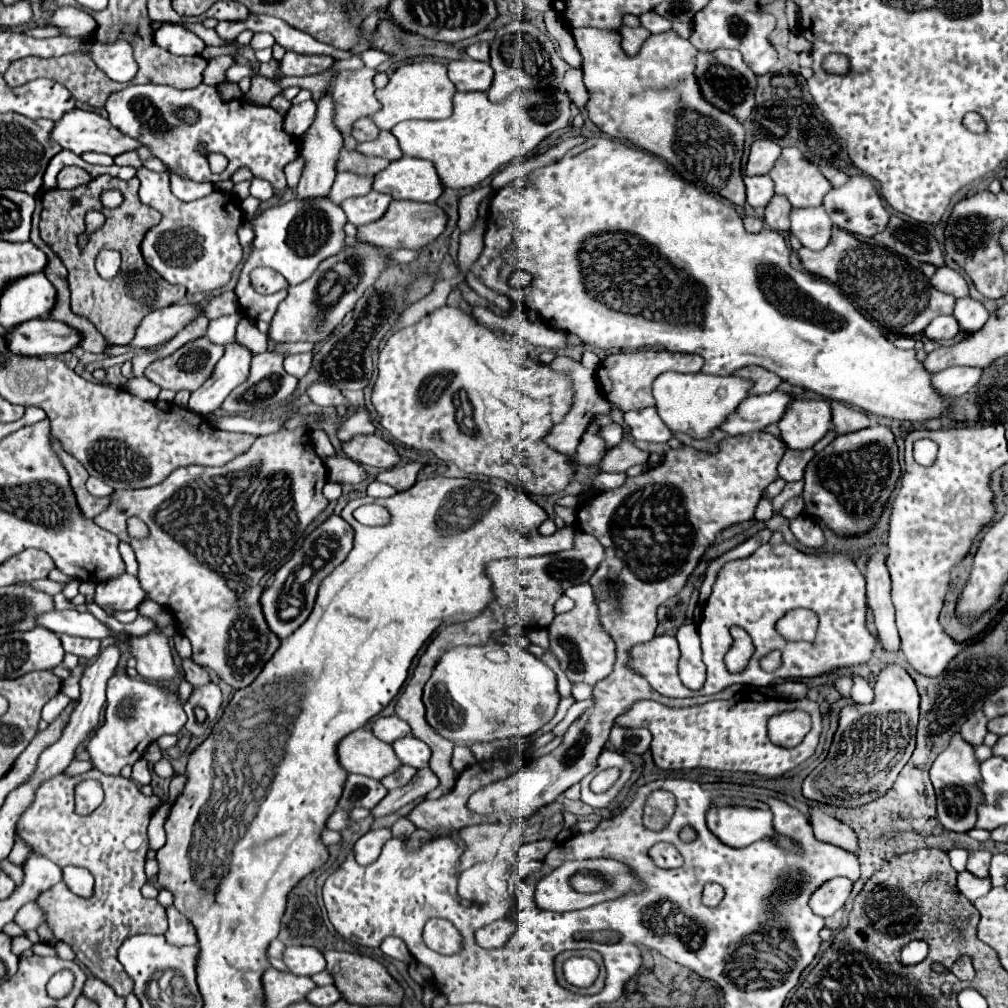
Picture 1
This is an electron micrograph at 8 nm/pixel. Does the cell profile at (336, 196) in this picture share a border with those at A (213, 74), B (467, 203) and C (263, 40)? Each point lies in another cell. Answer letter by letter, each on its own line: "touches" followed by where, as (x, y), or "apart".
A: apart
B: apart
C: apart

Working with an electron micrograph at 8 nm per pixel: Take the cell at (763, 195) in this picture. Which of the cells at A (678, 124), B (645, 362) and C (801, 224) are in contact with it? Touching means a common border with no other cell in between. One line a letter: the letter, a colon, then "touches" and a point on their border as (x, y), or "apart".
A: touches (744, 189)
B: apart
C: apart

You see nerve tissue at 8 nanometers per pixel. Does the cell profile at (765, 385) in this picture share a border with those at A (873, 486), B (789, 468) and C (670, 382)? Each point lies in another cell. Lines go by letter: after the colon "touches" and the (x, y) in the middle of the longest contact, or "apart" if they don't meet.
A: apart
B: apart
C: touches (744, 379)

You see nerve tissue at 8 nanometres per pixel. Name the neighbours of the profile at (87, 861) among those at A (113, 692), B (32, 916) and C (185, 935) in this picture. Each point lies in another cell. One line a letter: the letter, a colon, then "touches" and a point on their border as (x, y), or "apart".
A: touches (105, 773)
B: touches (41, 909)
C: touches (167, 921)

